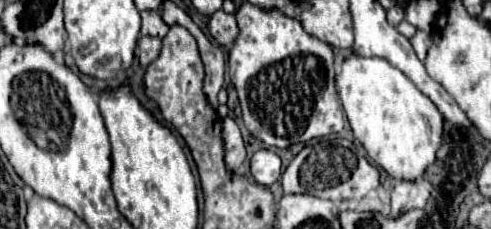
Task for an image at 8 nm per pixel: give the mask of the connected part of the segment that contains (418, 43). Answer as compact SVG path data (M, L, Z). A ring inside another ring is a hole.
M418 31L418 33L410 39L410 43L412 43L412 47L414 47L418 59L424 61L424 59L426 59L426 51L428 51L428 47L432 45L432 37L430 37L430 33Z

